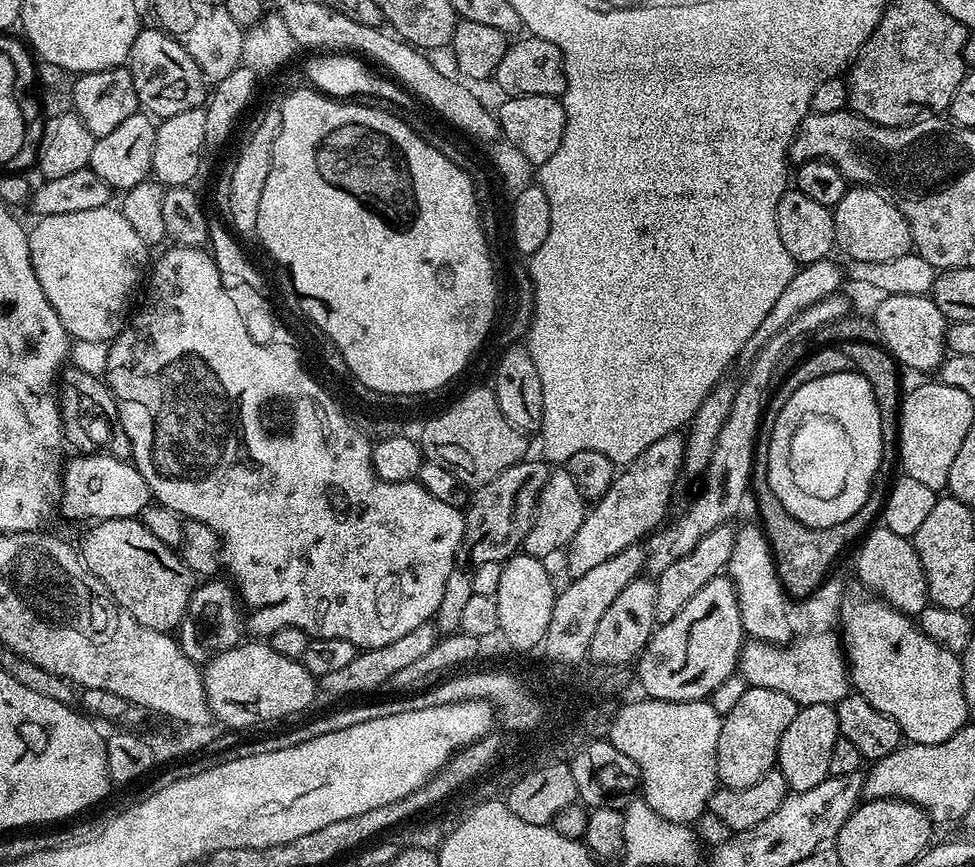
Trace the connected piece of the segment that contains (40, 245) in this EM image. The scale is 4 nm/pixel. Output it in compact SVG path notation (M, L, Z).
M115 207L99 208L98 210L78 210L72 214L54 214L53 216L41 216L36 220L37 224L30 228L28 232L28 245L30 246L30 262L34 266L34 274L38 278L38 286L42 286L42 294L54 306L58 318L62 318L62 326L68 331L69 337L78 340L89 340L98 342L103 340L111 342L116 339L116 335L124 329L126 321L129 319L128 299L132 296L132 291L136 288L136 283L140 280L140 267L144 264L144 252L146 246L138 234L134 234L134 229L130 227L130 222Z

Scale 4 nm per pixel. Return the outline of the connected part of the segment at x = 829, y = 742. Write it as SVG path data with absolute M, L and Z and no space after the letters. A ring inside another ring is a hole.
M831 704L797 707L794 722L786 726L786 734L782 734L782 742L778 744L776 768L786 778L792 792L814 790L818 782L828 777L830 770L830 754L834 751L834 742L841 739L838 726L838 714Z

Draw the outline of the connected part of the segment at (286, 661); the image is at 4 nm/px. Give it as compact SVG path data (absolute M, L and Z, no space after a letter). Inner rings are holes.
M241 642L230 650L218 653L207 661L203 669L204 689L212 715L228 728L252 728L255 724L268 724L271 720L280 720L283 716L304 712L315 702L316 692L318 693L317 677L312 676L304 664L278 654L278 650L274 650L271 643L252 643L256 644Z

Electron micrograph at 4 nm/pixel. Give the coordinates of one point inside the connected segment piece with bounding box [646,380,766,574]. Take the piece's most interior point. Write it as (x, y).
(729, 476)

